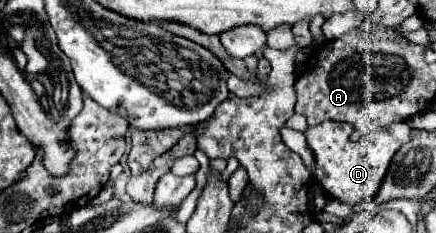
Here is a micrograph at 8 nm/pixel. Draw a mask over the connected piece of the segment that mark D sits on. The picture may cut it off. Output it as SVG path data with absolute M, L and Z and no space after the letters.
M324 121L314 129L308 127L304 135L308 147L314 153L314 165L310 169L310 175L338 201L356 205L366 203L376 195L382 177L390 165L390 159L402 145L406 145L406 141L410 141L412 127L406 121L393 123L372 135L362 137L362 141L352 141L350 139L352 131L354 131L352 125L340 121Z

